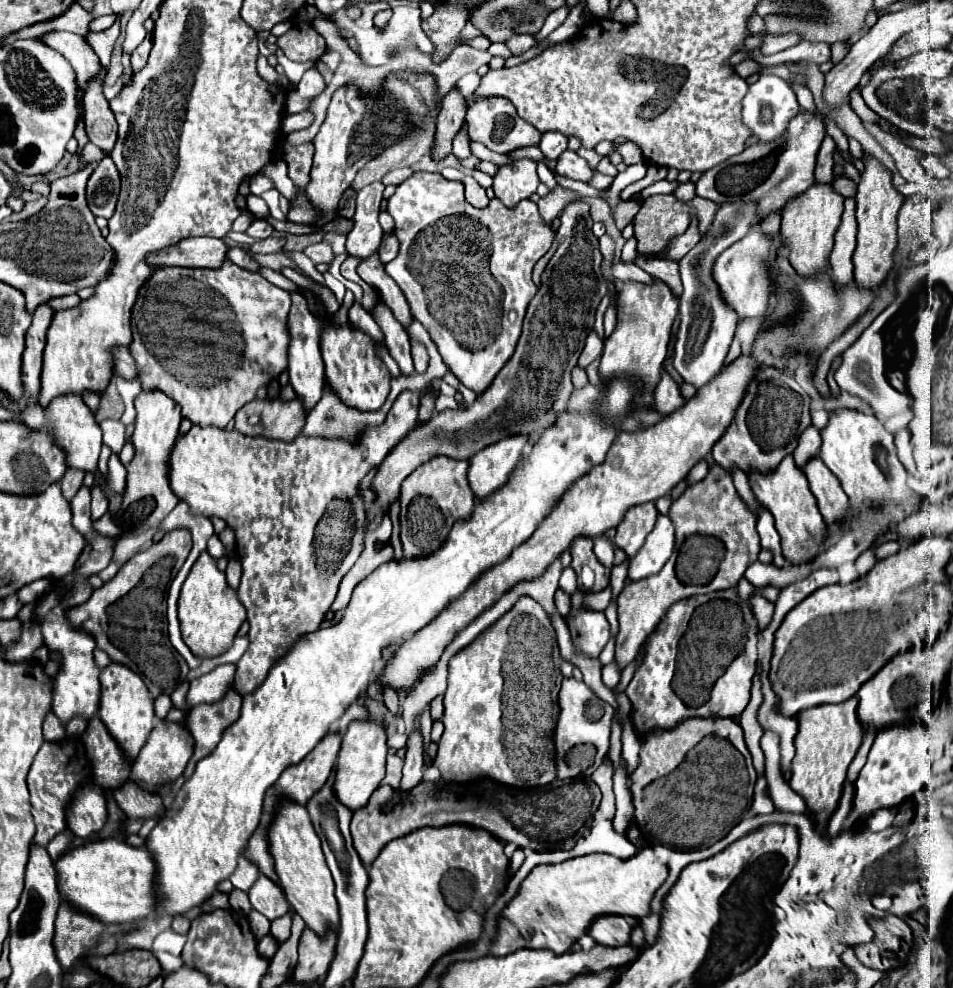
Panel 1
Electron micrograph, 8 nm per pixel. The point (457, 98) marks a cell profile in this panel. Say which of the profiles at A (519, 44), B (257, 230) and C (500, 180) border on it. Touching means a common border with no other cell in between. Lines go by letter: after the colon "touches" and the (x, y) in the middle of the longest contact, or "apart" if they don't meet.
A: apart
B: apart
C: apart

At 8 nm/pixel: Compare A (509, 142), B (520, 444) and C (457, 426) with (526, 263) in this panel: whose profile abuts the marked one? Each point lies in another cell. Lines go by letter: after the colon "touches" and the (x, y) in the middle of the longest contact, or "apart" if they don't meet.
A: apart
B: apart
C: touches (505, 363)

